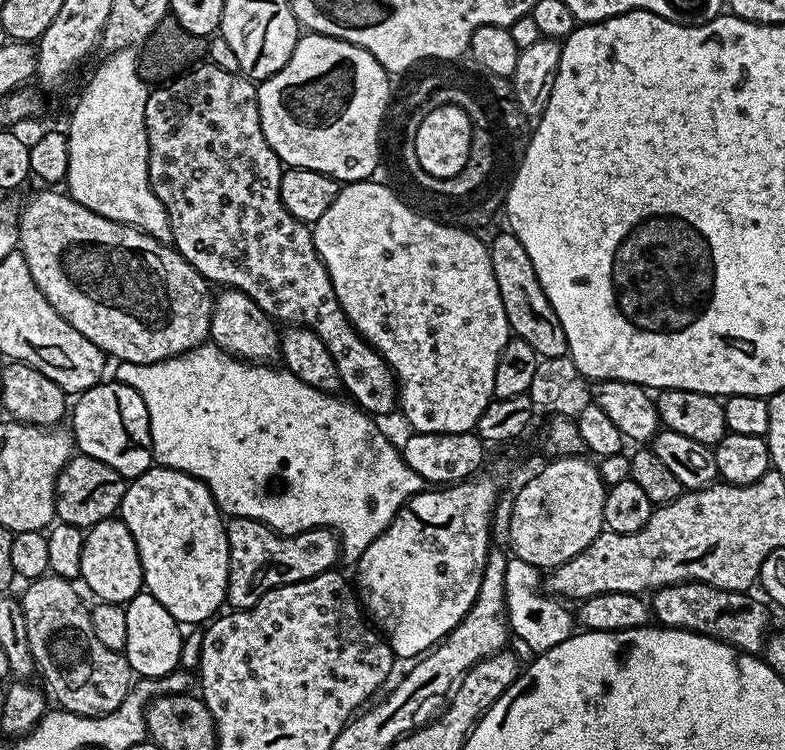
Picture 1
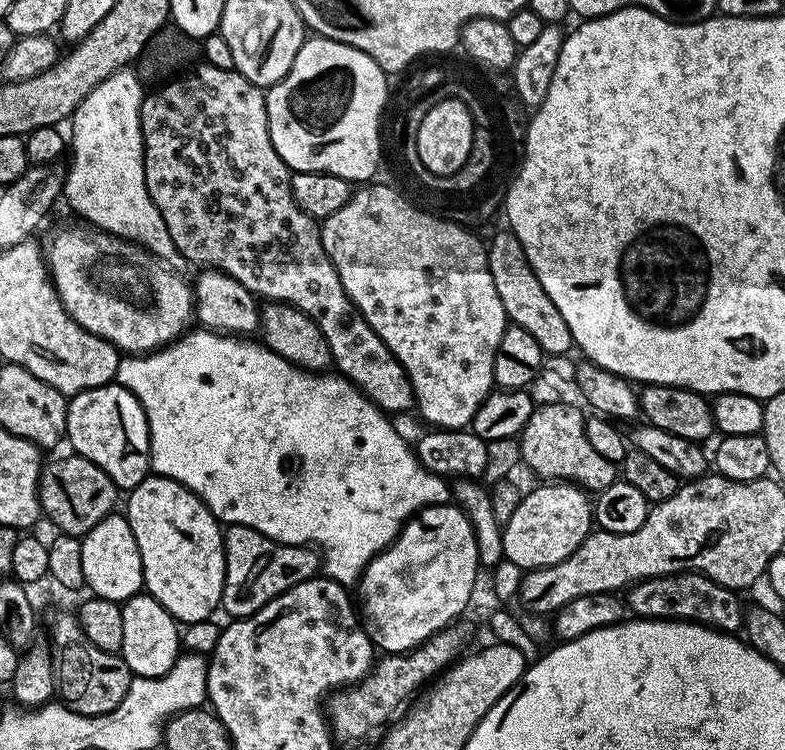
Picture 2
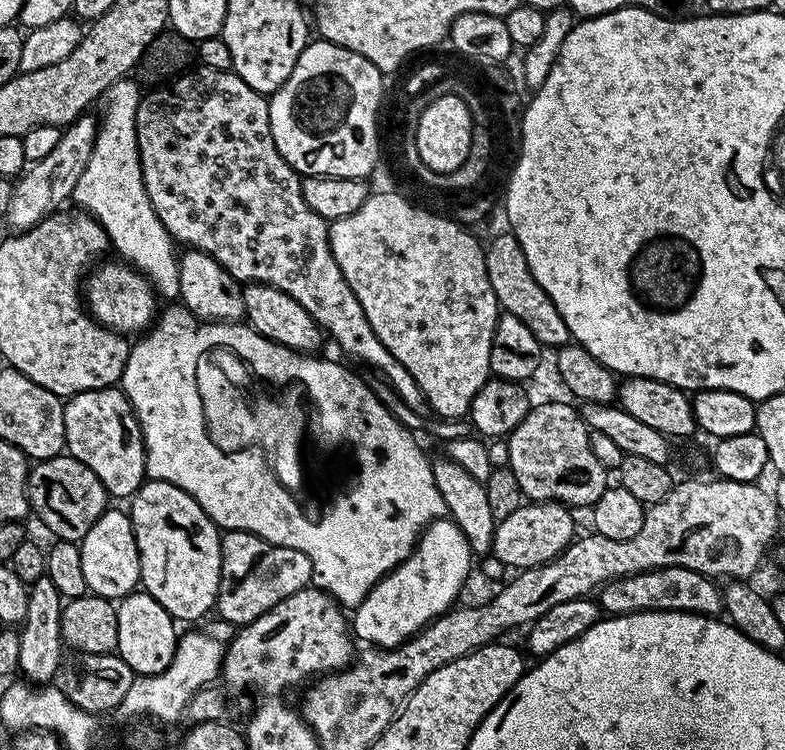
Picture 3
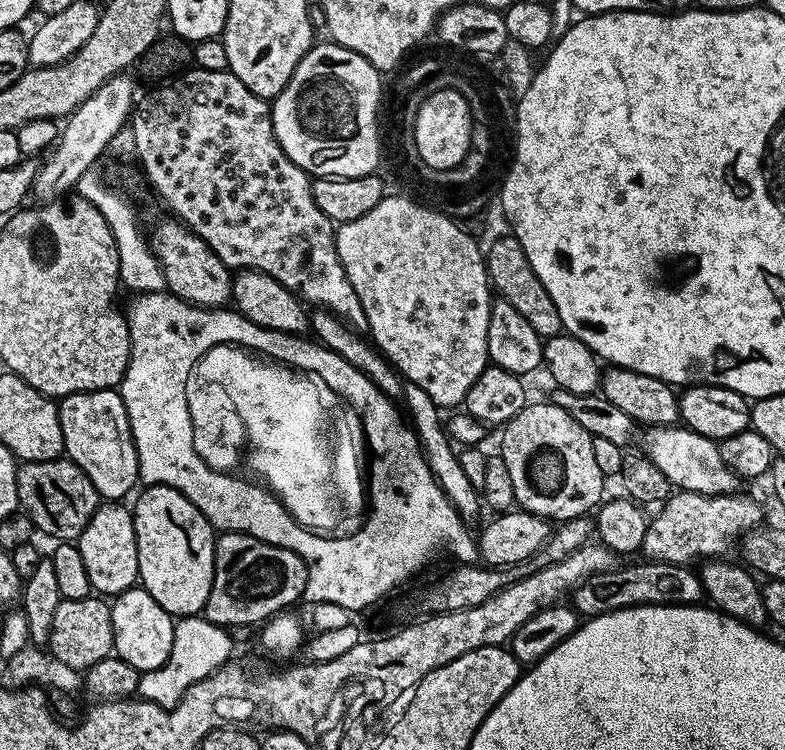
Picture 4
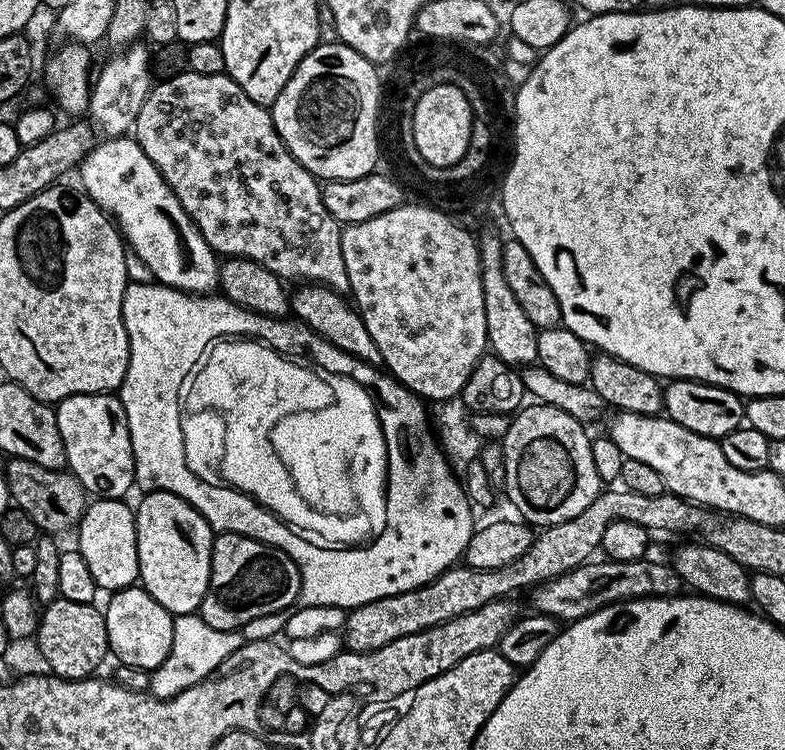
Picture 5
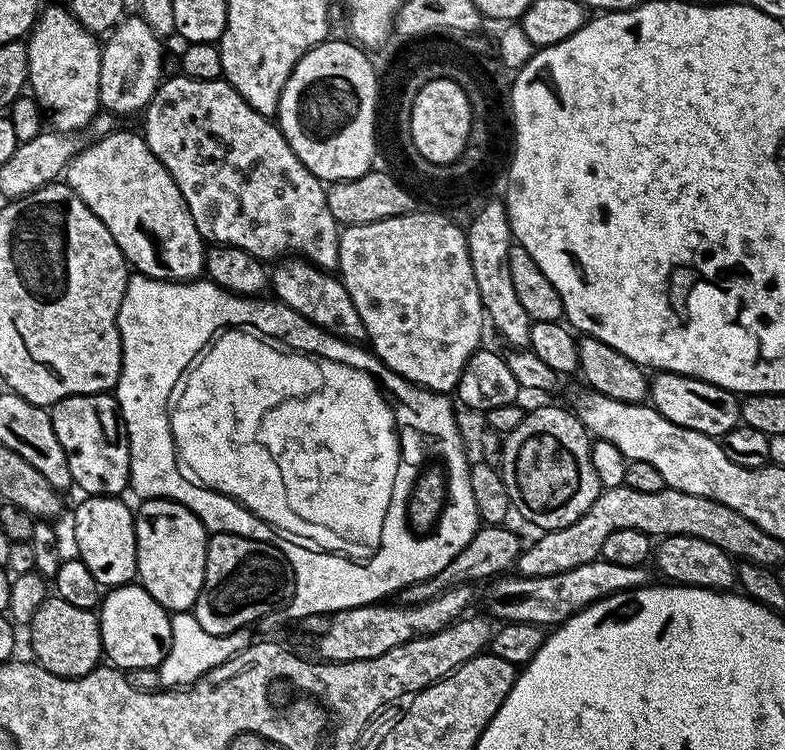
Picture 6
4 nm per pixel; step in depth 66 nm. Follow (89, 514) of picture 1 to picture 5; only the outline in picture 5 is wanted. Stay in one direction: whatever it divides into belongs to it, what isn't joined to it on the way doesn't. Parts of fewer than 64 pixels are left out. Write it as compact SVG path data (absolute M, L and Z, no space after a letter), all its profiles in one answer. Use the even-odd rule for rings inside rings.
M12 458L7 462L9 464L3 465L2 471L6 474L11 503L26 510L26 514L34 518L41 533L57 534L56 532L64 532L67 528L75 529L79 525L81 518L84 517L86 493L71 472L38 466L38 462L29 460Z

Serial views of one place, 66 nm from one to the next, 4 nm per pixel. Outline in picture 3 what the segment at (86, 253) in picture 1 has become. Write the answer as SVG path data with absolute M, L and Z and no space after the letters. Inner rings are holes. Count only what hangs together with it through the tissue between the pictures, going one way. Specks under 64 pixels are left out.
M112 258L109 264L104 263L97 263L86 276L86 307L92 319L121 334L143 333L158 312L156 289L131 264L116 258Z

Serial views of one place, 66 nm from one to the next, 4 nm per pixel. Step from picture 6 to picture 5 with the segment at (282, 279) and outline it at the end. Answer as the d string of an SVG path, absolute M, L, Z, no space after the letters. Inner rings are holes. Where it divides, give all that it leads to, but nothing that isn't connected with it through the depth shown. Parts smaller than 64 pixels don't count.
M301 283L297 292L293 291L290 296L290 312L295 319L306 325L309 330L316 332L330 346L338 346L346 354L358 358L375 368L384 368L382 350L370 338L370 330L366 330L366 322L362 322L359 312L350 303L347 295L330 290L324 284Z

